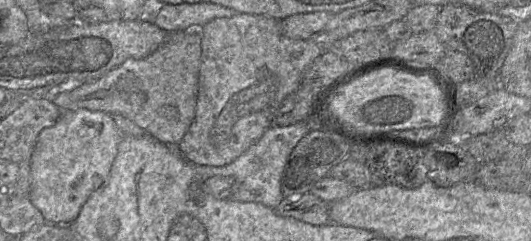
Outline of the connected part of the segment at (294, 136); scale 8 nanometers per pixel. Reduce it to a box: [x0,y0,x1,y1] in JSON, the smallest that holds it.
[195,122,309,209]

